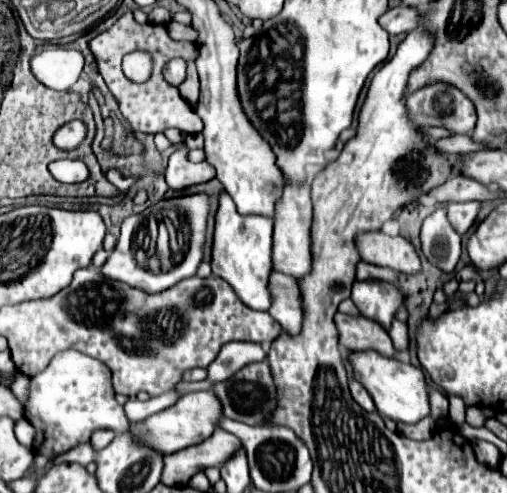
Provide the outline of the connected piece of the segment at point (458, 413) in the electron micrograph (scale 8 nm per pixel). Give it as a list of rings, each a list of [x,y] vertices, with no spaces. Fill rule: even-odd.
[[[448,395],[448,401],[450,401],[450,413],[448,417],[452,419],[452,423],[456,427],[460,427],[464,423],[464,411],[466,411],[466,405],[460,397],[454,397],[454,395]]]

